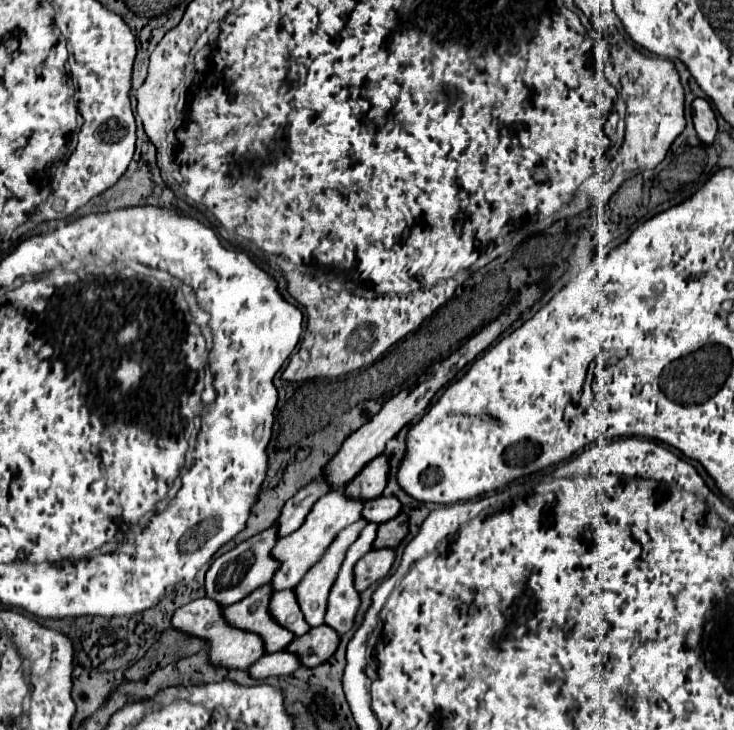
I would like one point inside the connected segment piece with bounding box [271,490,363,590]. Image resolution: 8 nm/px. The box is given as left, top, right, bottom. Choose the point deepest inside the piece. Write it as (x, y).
(299, 552)

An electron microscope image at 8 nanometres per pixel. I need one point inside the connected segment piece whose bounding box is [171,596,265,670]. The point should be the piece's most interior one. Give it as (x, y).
(230, 647)

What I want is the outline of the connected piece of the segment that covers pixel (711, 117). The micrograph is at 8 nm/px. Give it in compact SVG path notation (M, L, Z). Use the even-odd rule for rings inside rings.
M695 98L693 102L693 124L697 130L697 136L705 142L711 144L717 134L717 120L711 104L705 98Z

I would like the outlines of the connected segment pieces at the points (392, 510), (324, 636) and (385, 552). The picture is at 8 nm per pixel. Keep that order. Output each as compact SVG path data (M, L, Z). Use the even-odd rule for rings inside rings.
M379 496L373 500L365 502L365 510L363 510L363 518L367 522L375 522L375 524L383 524L389 518L397 516L401 512L401 502L395 496Z
M317 626L311 628L307 634L295 638L289 644L289 650L299 654L301 664L313 668L317 664L323 664L329 660L329 656L335 654L339 646L339 634L331 626Z
M381 548L367 552L355 566L355 588L359 592L367 590L371 584L385 578L395 562L395 550Z

